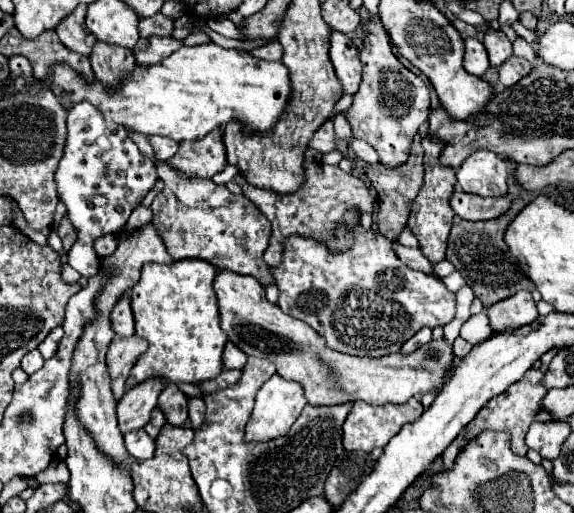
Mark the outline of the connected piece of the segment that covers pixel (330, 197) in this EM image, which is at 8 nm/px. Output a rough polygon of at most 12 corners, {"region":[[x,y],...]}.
{"region":[[306,161],[300,191],[234,181],[272,223],[264,261],[282,263],[292,235],[348,251],[376,199],[362,179]]}

